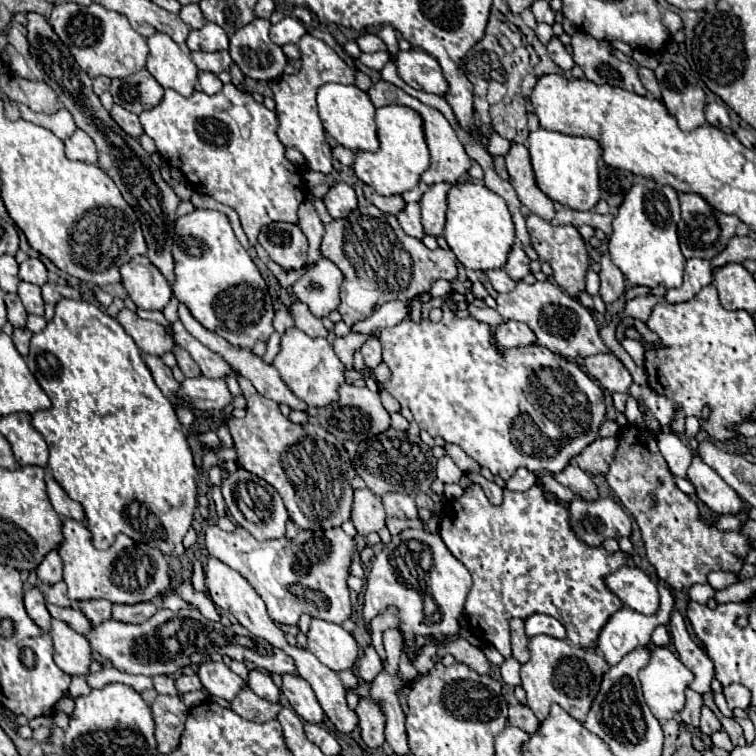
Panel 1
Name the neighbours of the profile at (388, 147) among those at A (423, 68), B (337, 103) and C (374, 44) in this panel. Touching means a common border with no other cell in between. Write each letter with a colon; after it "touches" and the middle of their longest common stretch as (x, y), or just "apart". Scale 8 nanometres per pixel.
A: apart
B: touches (377, 137)
C: apart

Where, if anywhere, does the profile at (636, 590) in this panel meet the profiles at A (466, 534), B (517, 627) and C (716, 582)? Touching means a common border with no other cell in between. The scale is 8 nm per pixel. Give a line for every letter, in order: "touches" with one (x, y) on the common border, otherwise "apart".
A: touches (609, 587)
B: apart
C: apart

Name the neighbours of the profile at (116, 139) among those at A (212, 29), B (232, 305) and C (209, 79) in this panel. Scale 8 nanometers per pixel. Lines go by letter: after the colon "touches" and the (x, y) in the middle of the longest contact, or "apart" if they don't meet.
A: apart
B: touches (172, 252)
C: apart

